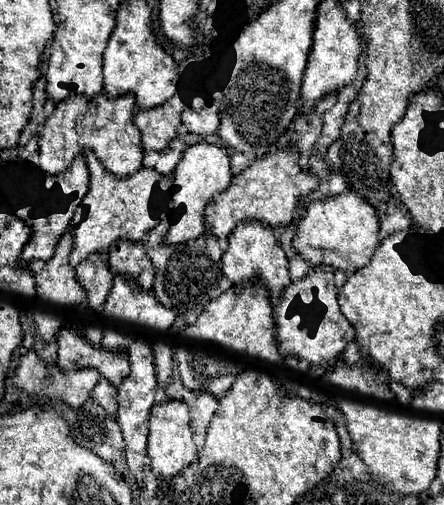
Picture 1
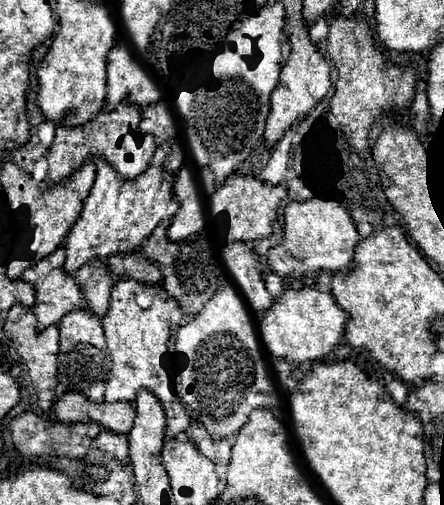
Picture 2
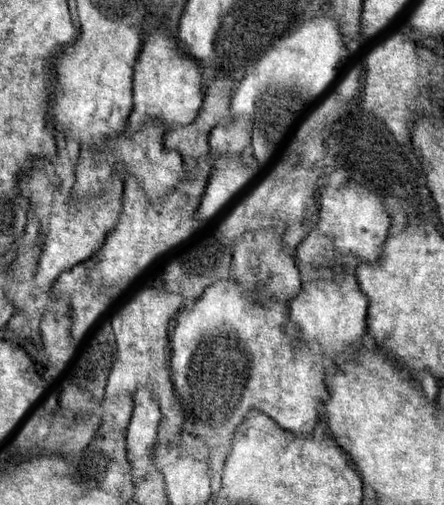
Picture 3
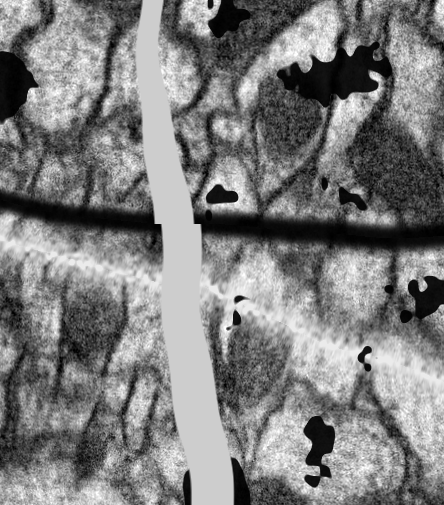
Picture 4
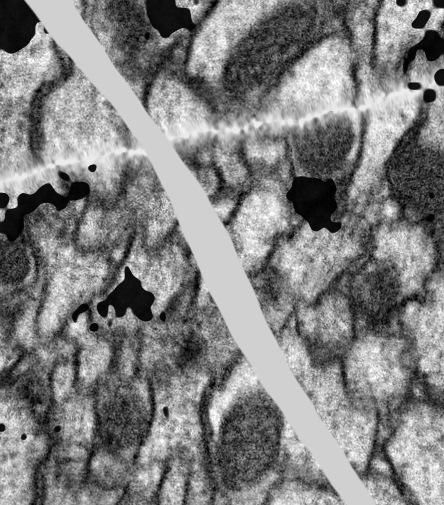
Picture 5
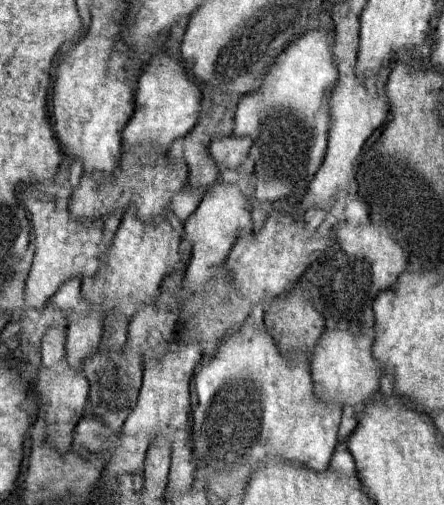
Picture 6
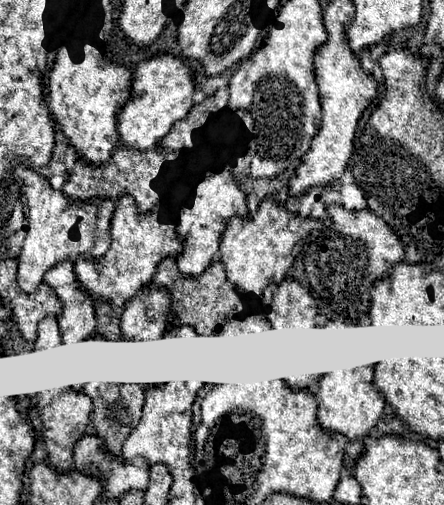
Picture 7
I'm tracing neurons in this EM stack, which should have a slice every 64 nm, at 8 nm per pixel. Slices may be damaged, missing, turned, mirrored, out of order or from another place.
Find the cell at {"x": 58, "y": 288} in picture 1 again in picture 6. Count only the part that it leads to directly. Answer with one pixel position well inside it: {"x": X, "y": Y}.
{"x": 85, "y": 328}

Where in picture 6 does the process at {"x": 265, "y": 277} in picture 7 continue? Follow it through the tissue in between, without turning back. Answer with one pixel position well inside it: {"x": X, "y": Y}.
{"x": 266, "y": 265}

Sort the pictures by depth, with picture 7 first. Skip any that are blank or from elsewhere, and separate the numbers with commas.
7, 6, 5, 4, 3, 2, 1

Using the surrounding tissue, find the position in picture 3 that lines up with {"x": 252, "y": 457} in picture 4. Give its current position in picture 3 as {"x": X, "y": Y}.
{"x": 219, "y": 486}

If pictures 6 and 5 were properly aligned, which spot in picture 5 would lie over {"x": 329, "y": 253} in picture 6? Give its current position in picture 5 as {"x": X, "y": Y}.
{"x": 360, "y": 261}

